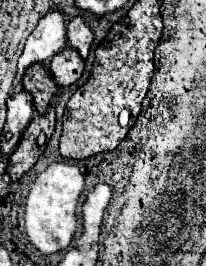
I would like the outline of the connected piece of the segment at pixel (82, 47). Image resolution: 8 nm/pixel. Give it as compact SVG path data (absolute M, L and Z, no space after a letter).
M76 16L76 18L72 18L68 22L68 26L66 26L66 40L68 40L68 46L74 48L86 60L88 50L90 50L90 44L94 40L94 34L84 24L84 18L82 16Z

